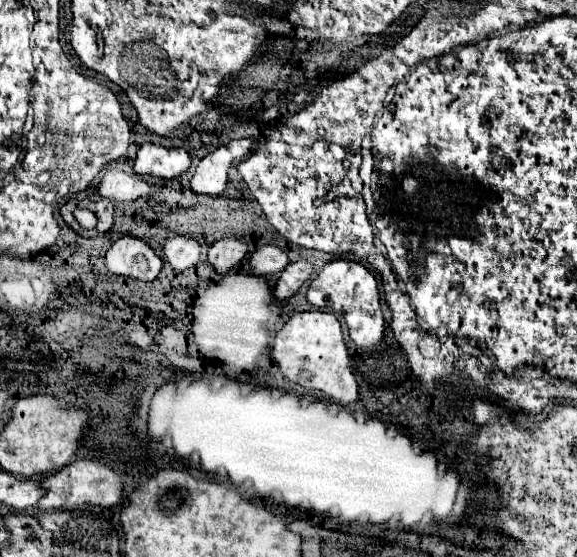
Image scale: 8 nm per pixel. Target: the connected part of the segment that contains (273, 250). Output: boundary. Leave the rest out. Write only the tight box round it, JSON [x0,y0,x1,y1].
[249,245,287,277]

